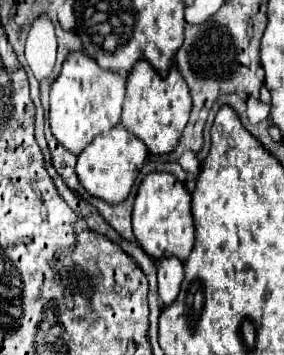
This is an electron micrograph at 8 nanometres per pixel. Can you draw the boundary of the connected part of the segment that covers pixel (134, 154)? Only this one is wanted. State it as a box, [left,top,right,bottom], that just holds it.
[76,124,148,206]

